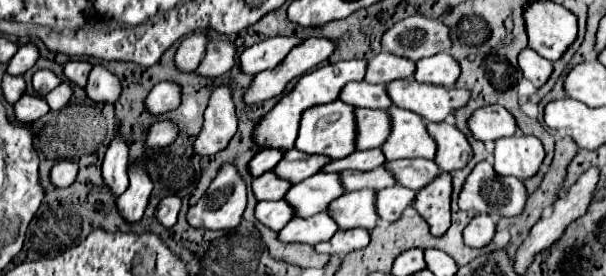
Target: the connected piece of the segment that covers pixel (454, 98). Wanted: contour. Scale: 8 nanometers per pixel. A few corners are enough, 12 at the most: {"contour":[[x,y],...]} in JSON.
{"contour":[[391,81],[397,107],[445,121],[471,99],[467,89]]}

